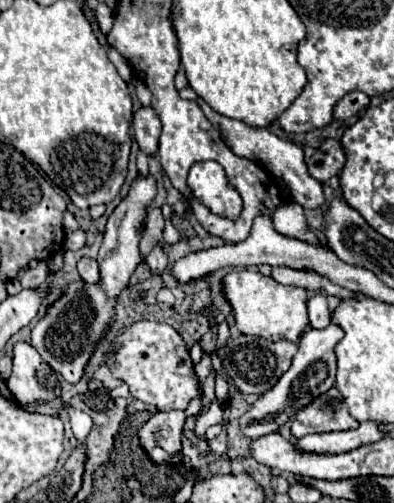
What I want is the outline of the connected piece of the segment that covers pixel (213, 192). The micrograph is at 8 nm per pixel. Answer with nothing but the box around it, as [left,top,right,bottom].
[187,160,243,220]

